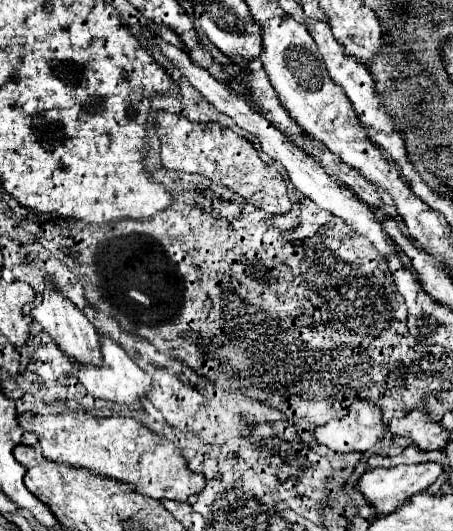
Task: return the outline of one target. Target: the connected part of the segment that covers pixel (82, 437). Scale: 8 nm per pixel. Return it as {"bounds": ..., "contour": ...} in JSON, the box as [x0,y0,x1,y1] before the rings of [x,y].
{"bounds":[19,412,205,502],"contour":[[[25,412],[19,416],[19,426],[39,436],[39,444],[47,460],[113,478],[133,486],[135,492],[157,500],[169,498],[175,502],[185,502],[189,496],[199,494],[205,486],[203,474],[189,472],[185,458],[169,440],[159,438],[133,418],[93,418],[85,412],[59,416],[37,416]]]}

